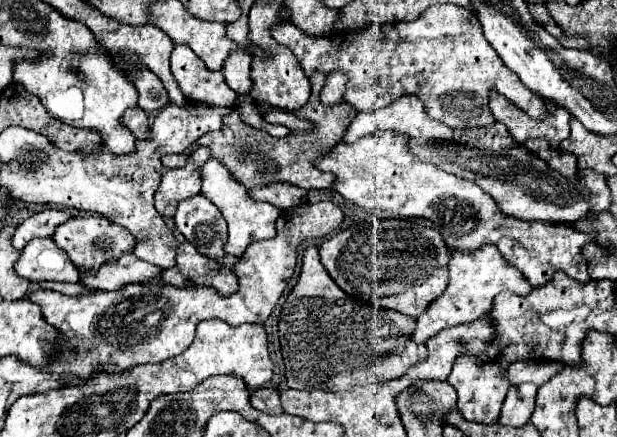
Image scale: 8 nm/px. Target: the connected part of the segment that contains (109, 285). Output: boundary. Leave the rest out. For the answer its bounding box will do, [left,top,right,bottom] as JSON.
[79,252,161,290]

